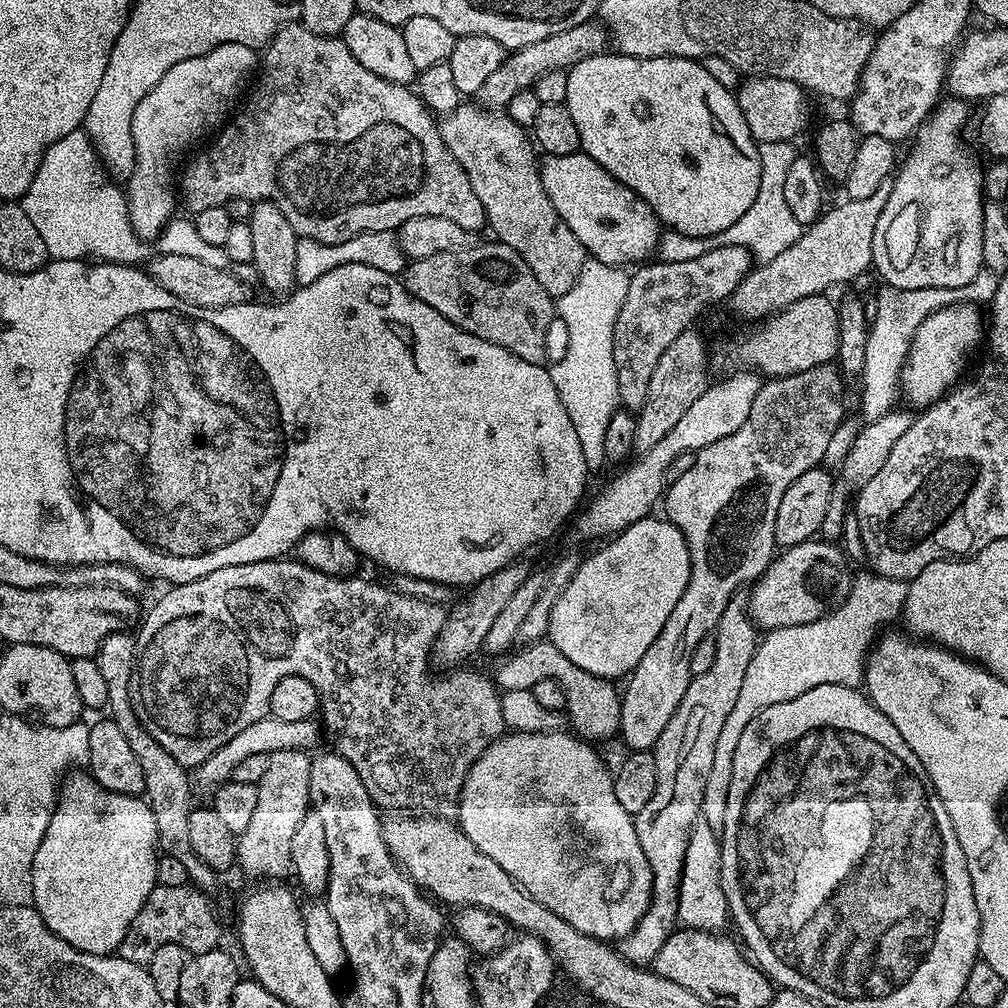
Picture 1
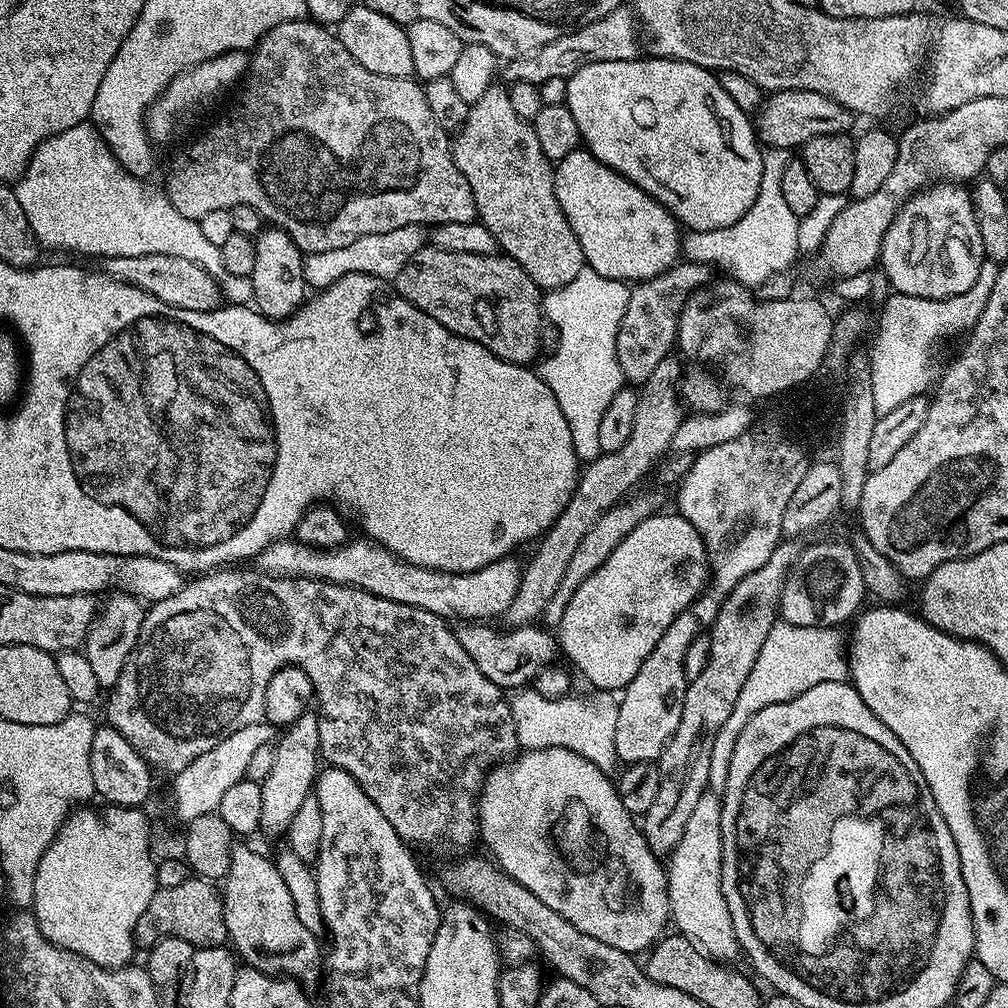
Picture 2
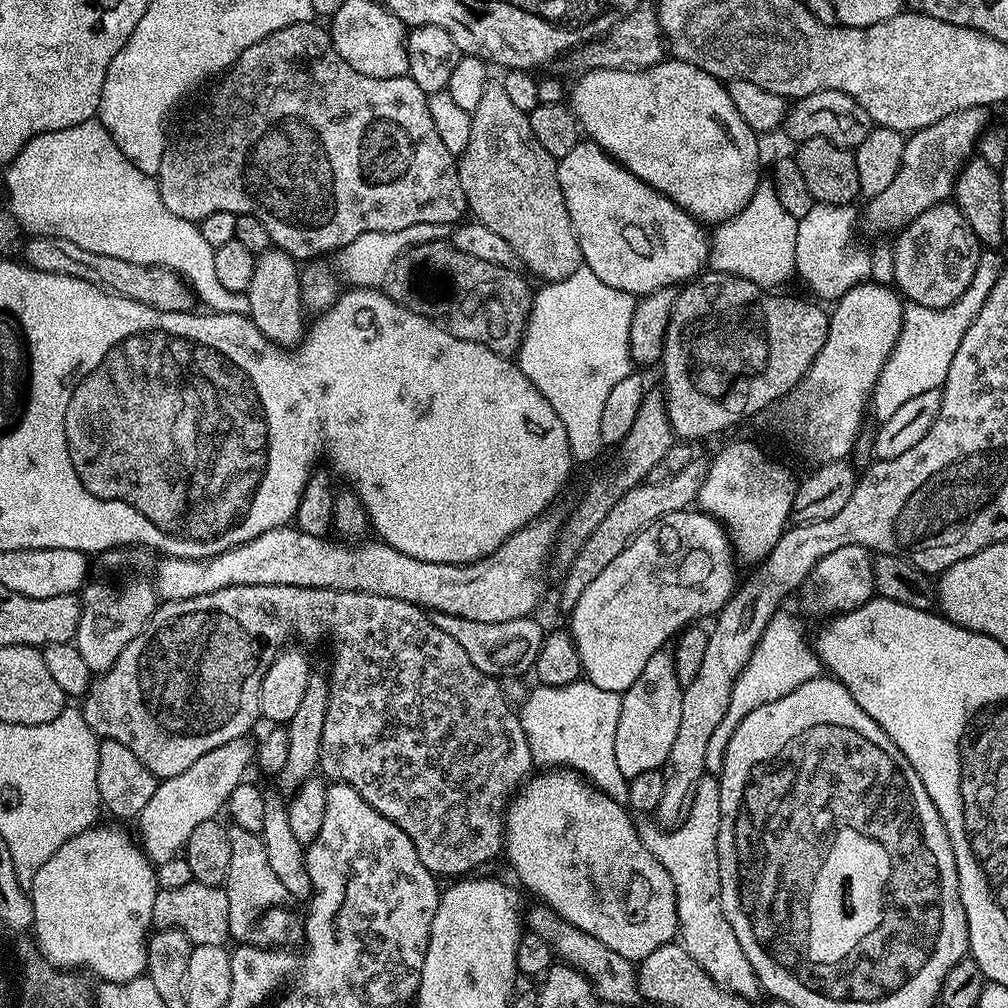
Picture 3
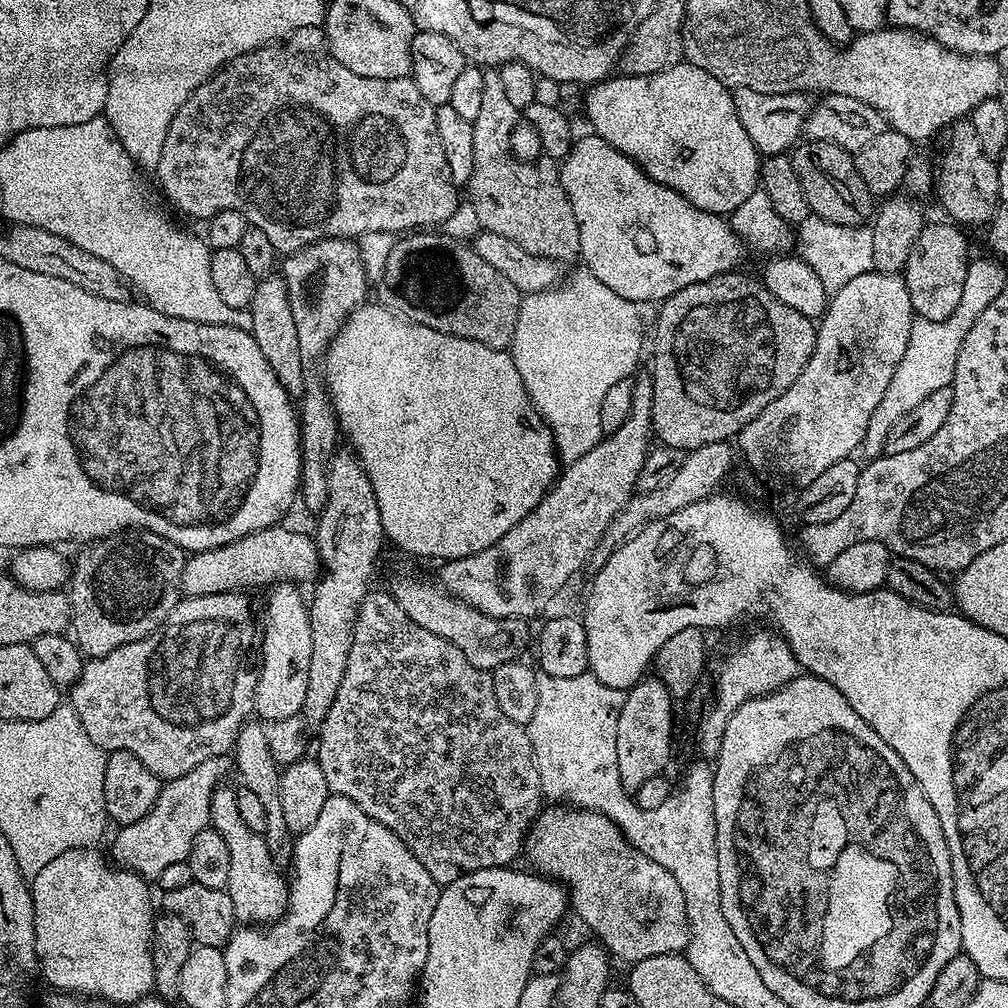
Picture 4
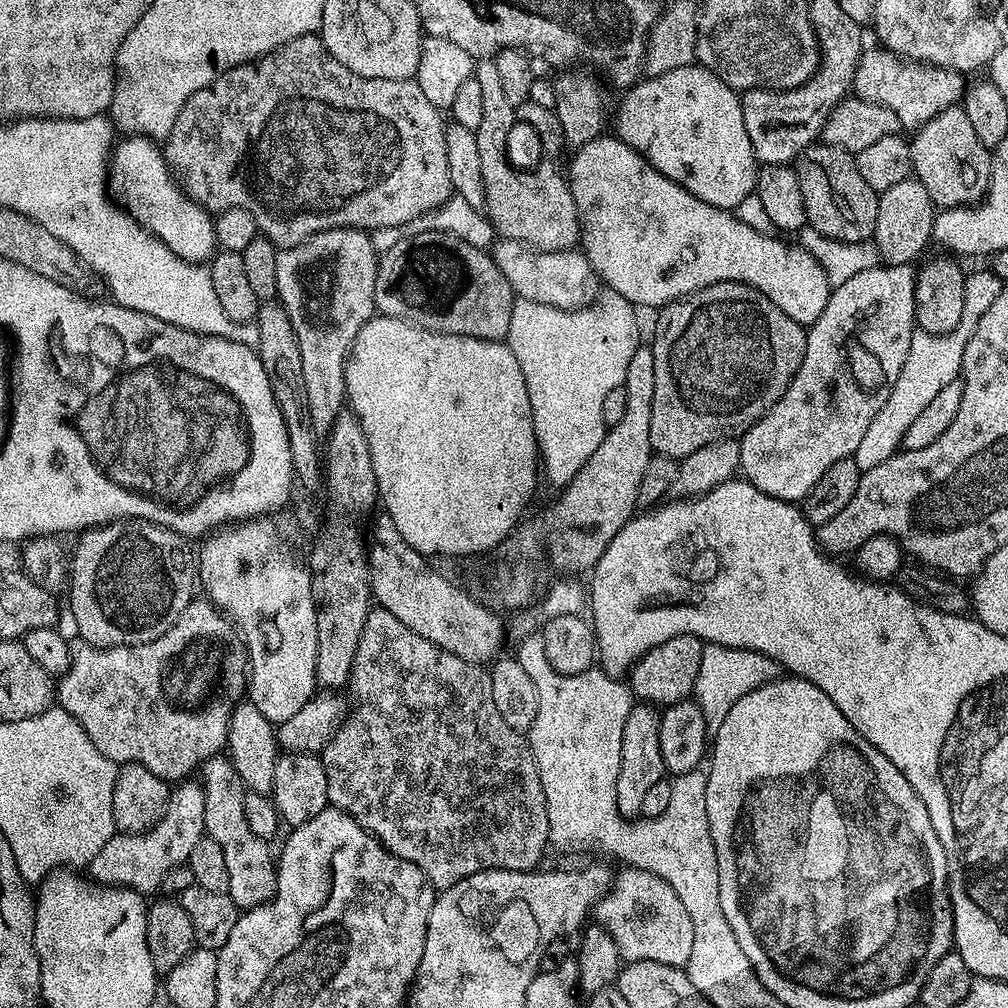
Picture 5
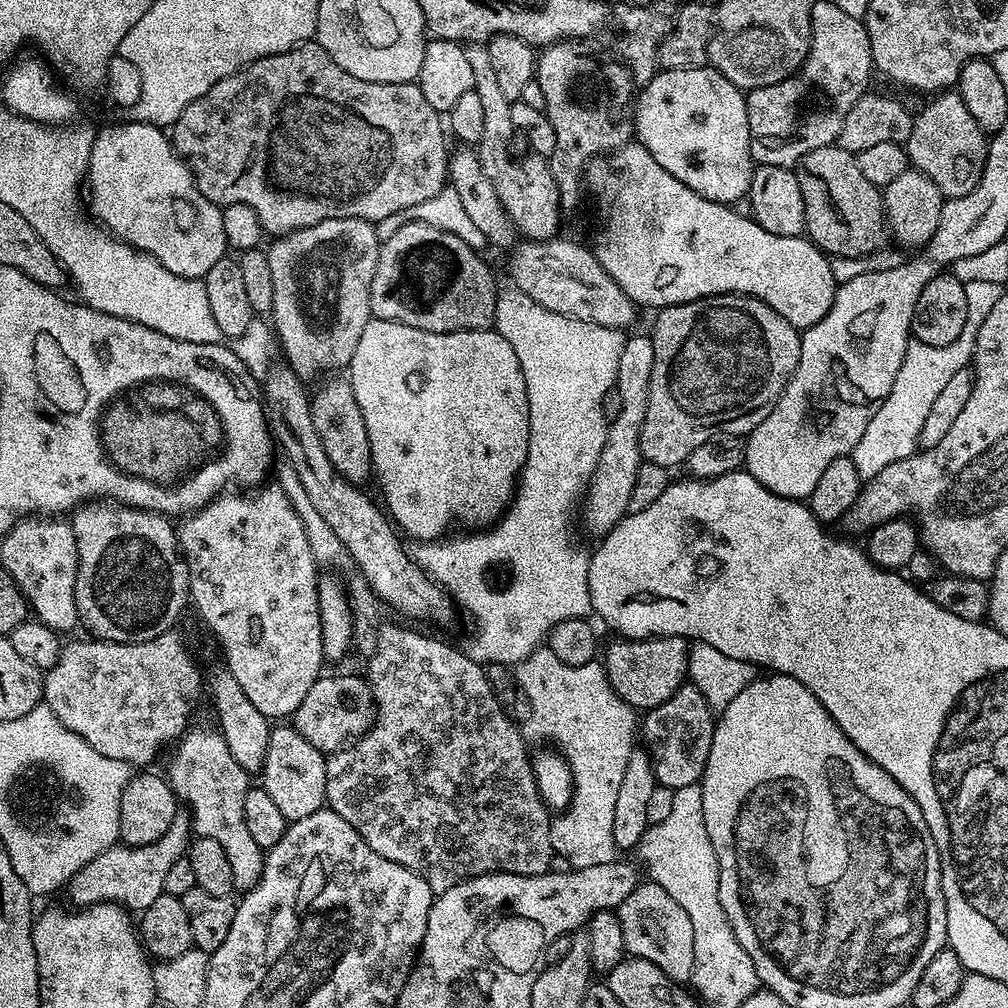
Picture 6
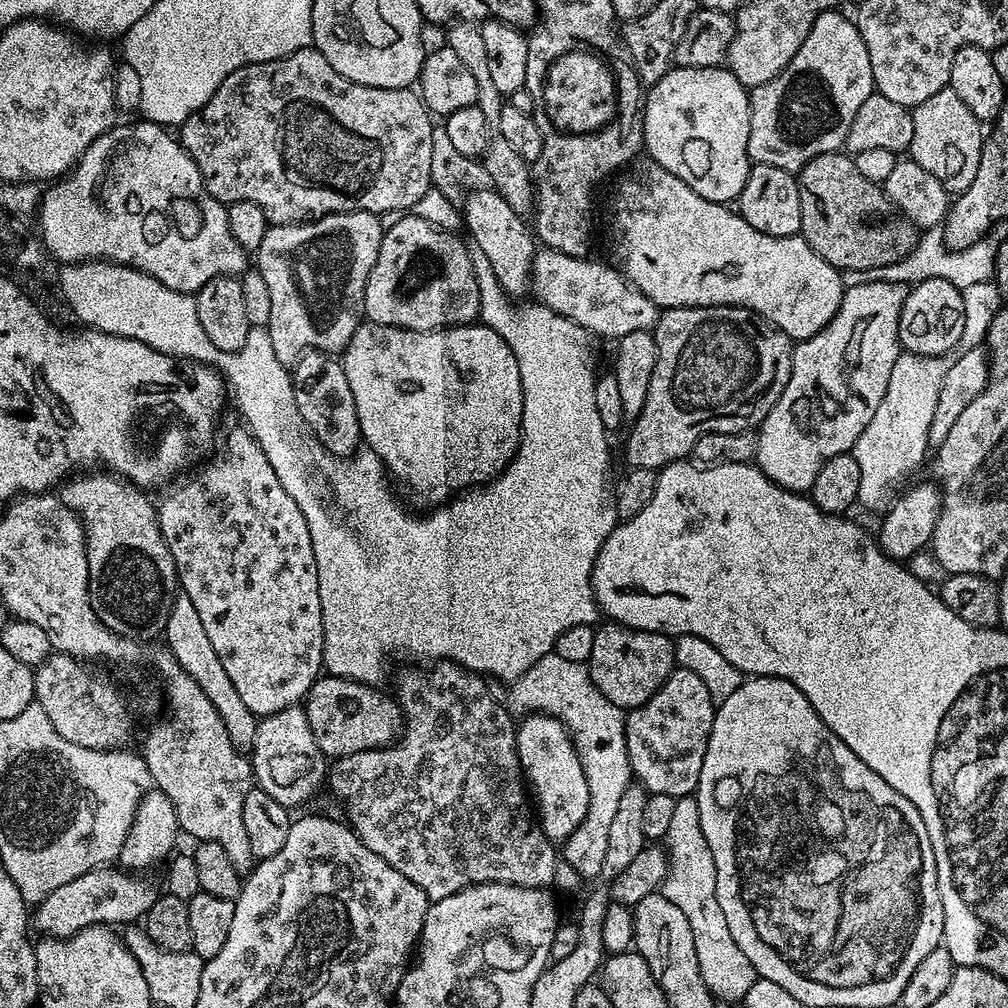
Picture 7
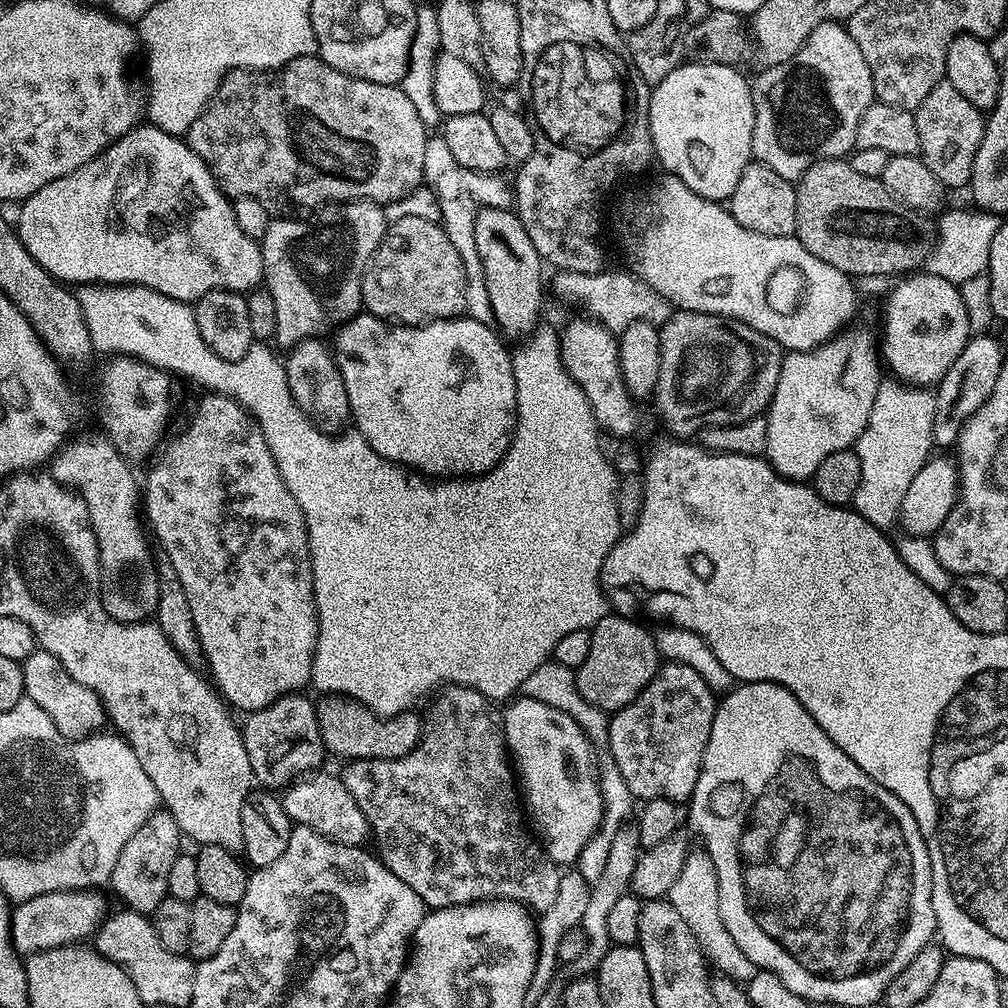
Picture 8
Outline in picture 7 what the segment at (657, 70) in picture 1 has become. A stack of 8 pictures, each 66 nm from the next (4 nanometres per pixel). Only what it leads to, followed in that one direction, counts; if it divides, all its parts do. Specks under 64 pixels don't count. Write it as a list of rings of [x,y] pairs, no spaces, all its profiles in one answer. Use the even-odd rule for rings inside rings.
[[[671,67],[668,72],[647,89],[643,101],[644,110],[644,148],[647,155],[670,174],[682,178],[694,194],[702,194],[710,202],[731,205],[739,201],[750,161],[748,158],[748,139],[750,138],[750,114],[748,105],[749,89],[727,67],[715,68],[678,68]]]

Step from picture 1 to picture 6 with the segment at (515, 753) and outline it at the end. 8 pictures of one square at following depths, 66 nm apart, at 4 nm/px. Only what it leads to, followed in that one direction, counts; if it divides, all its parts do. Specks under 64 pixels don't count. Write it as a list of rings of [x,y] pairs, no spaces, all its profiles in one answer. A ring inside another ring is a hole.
[[[651,882],[637,883],[636,889],[621,902],[618,915],[624,950],[628,956],[637,956],[643,960],[654,962],[672,980],[688,982],[692,978],[694,966],[694,926],[690,926],[690,918],[662,886]]]

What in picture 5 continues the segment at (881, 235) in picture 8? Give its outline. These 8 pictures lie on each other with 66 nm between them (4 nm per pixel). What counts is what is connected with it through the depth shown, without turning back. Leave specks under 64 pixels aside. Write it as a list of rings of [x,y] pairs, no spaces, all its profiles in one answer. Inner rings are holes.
[[[823,142],[811,144],[794,161],[798,186],[802,186],[802,202],[806,202],[807,227],[826,238],[842,243],[871,241],[874,222],[878,222],[880,197],[858,174],[856,157]]]

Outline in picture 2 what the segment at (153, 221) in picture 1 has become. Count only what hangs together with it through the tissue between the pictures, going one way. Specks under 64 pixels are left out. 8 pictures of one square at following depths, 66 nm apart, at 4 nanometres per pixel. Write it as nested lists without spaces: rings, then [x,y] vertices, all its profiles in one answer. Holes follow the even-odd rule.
[[[247,51],[227,52],[195,64],[193,68],[185,68],[177,74],[166,86],[164,93],[148,107],[144,126],[148,129],[149,137],[156,142],[170,139],[176,132],[176,120],[184,120],[187,116],[194,115],[203,104],[214,103],[227,88],[235,89],[245,79],[249,59]]]

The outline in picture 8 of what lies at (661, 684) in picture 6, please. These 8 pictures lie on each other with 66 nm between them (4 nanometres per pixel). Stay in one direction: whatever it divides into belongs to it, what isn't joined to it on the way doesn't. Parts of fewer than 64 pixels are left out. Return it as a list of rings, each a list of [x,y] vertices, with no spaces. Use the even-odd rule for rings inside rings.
[[[609,614],[600,619],[590,630],[586,662],[575,669],[577,690],[582,698],[607,714],[634,702],[662,663],[655,635],[632,619],[636,618],[628,614]]]

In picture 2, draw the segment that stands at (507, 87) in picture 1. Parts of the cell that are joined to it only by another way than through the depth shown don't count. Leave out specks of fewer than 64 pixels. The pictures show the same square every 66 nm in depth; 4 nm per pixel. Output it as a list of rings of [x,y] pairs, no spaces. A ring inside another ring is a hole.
[[[621,6],[604,19],[590,22],[586,26],[542,46],[537,52],[531,52],[529,56],[520,56],[516,60],[507,61],[503,65],[502,76],[508,79],[509,85],[518,82],[542,85],[550,82],[550,78],[567,80],[569,76],[582,70],[582,66],[590,66],[590,62],[622,62],[623,60],[637,59],[641,55],[638,21],[629,9],[627,12],[626,8]]]

